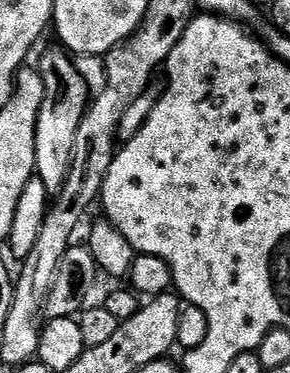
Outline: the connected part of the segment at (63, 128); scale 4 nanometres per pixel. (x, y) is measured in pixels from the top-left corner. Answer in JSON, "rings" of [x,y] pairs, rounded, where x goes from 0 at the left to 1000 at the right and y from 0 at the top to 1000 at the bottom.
{"rings":[[[214,129],[169,134],[128,172],[128,193],[148,217],[148,273],[128,308],[121,354],[121,461],[155,491],[166,520],[200,523],[245,456],[266,340],[279,340],[279,319],[300,303],[307,252],[255,161]]]}

